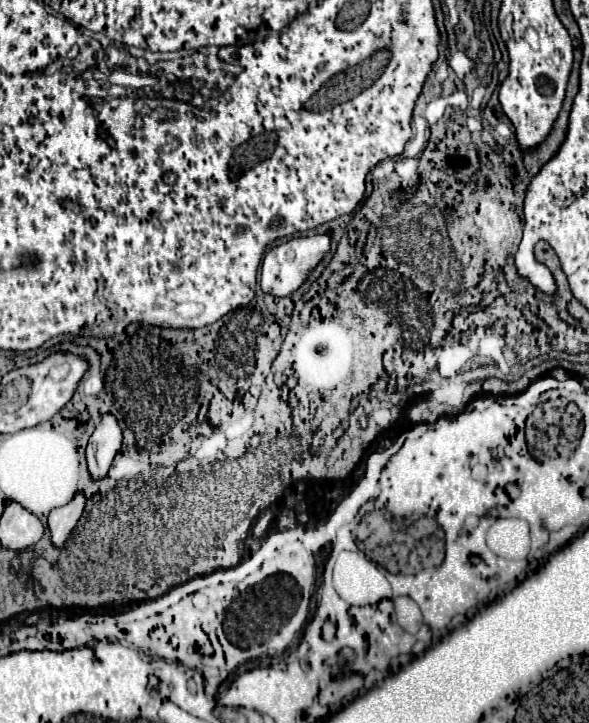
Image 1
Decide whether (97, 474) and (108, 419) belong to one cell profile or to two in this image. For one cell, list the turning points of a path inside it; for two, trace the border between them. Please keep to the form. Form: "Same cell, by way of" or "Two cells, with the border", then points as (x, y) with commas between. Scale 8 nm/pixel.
Same cell, by way of (100, 472)

